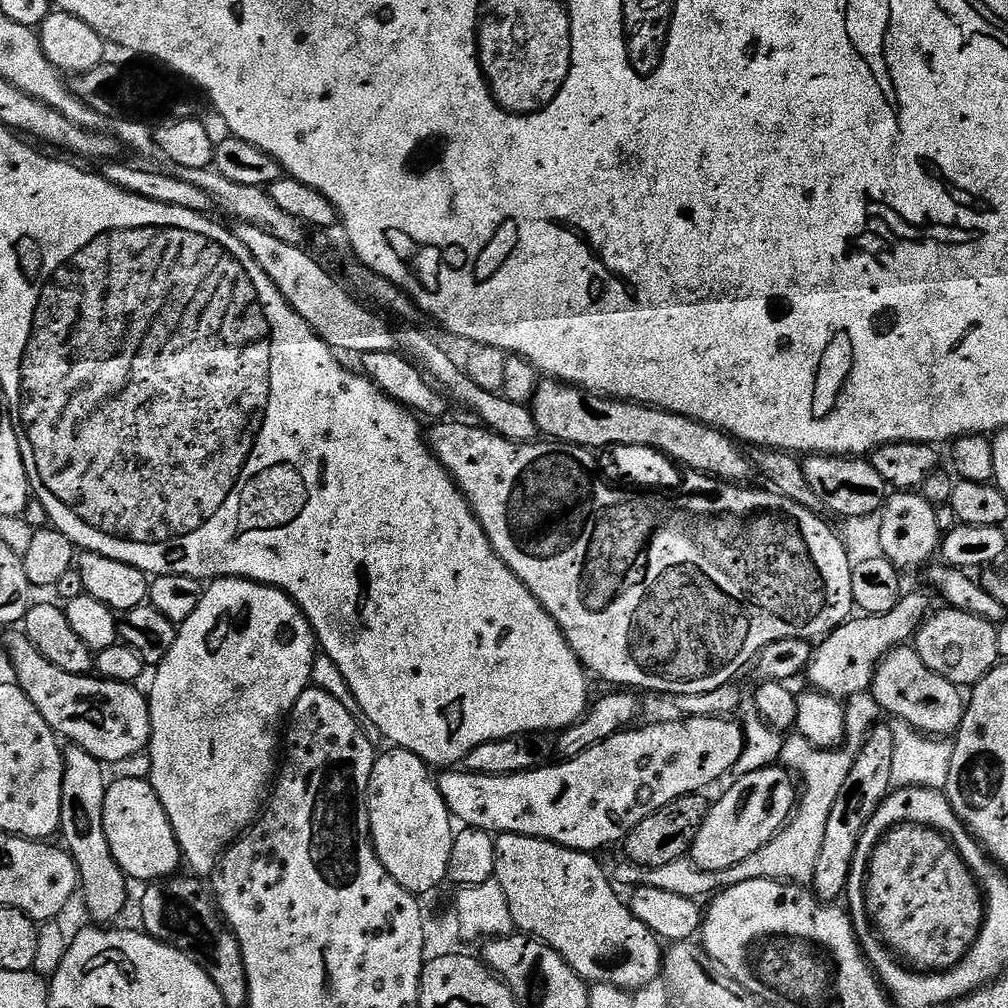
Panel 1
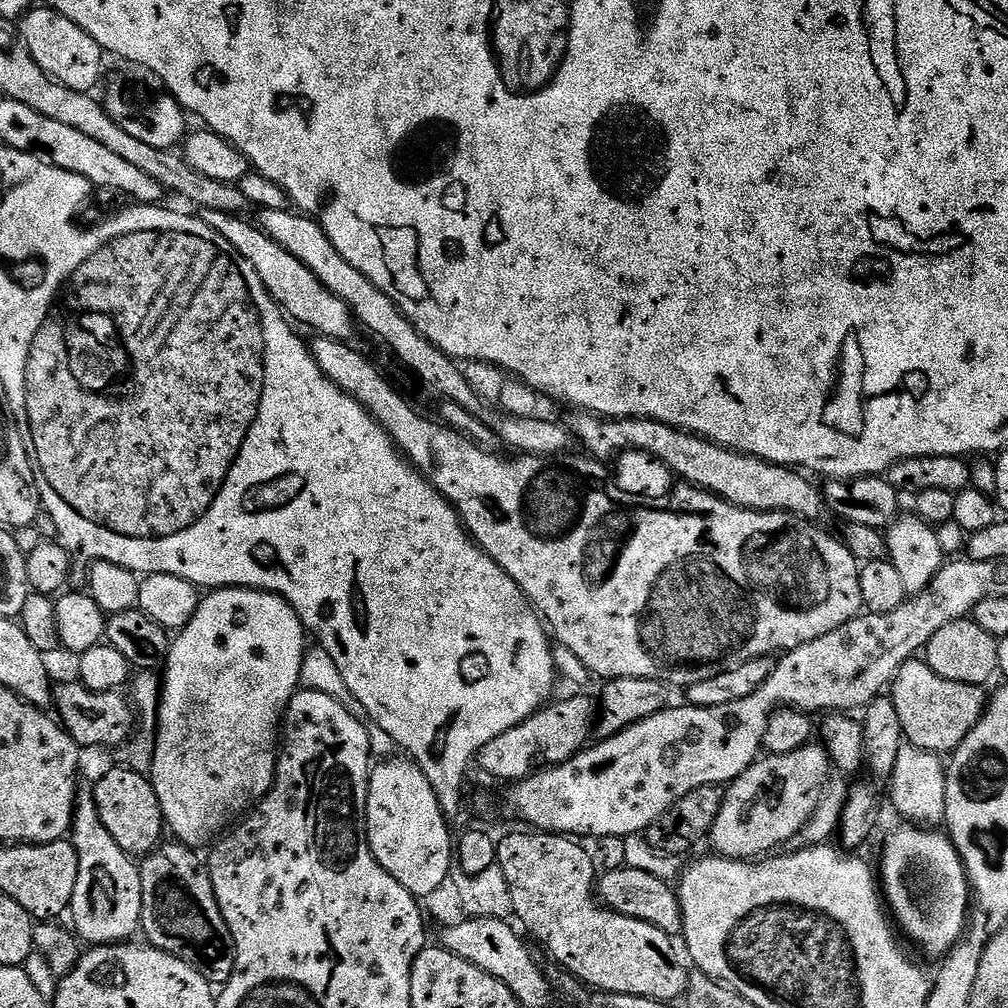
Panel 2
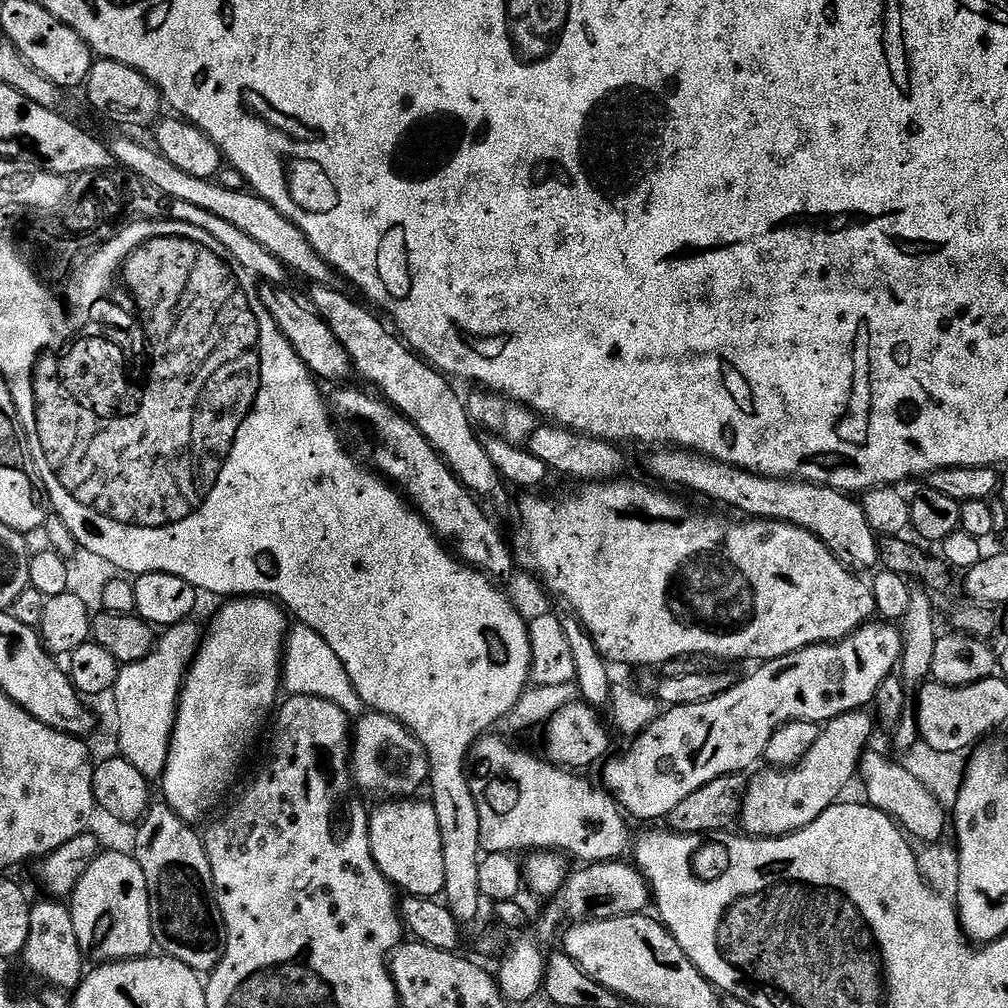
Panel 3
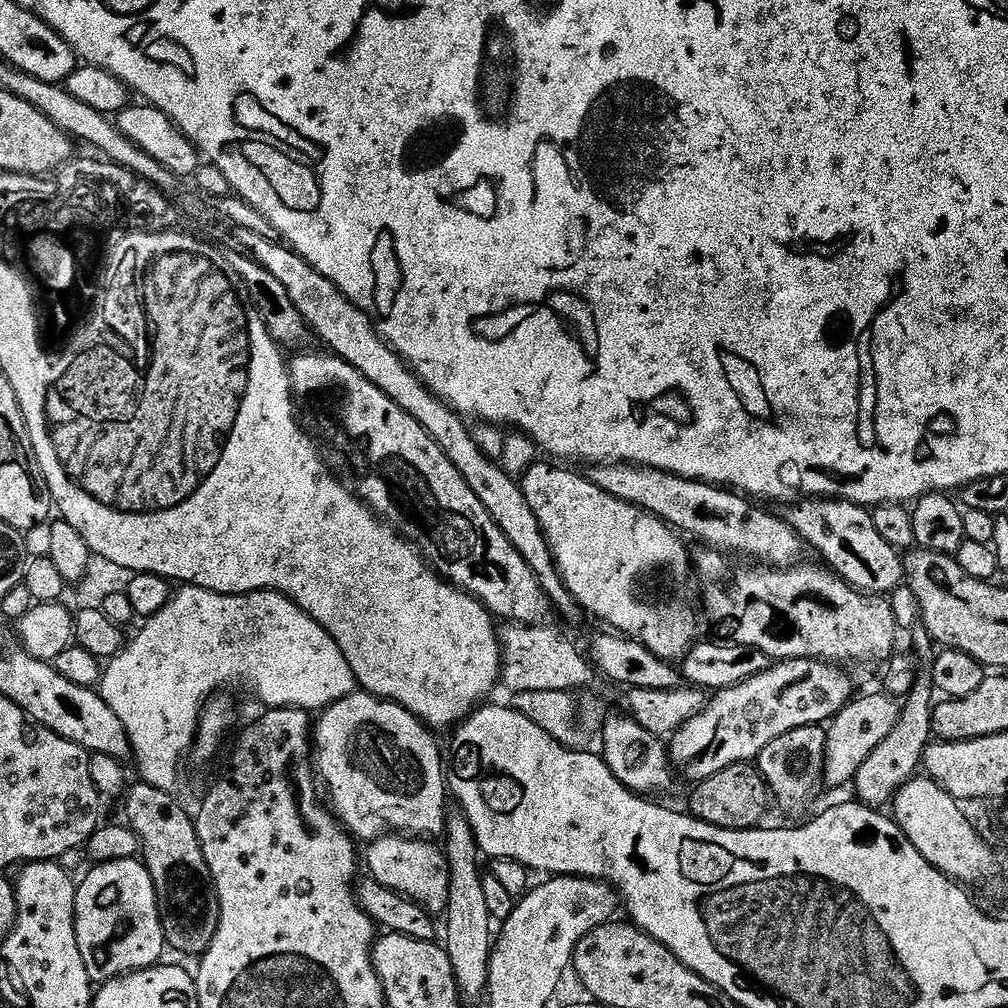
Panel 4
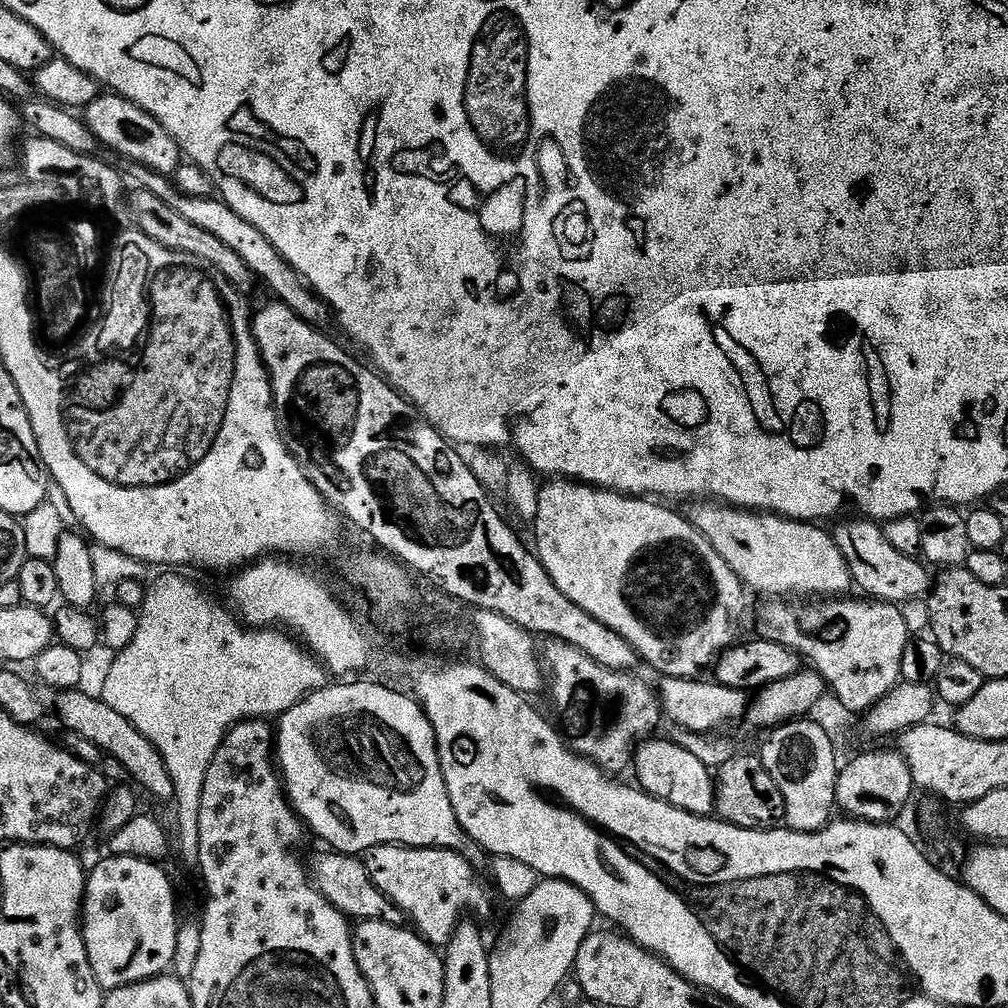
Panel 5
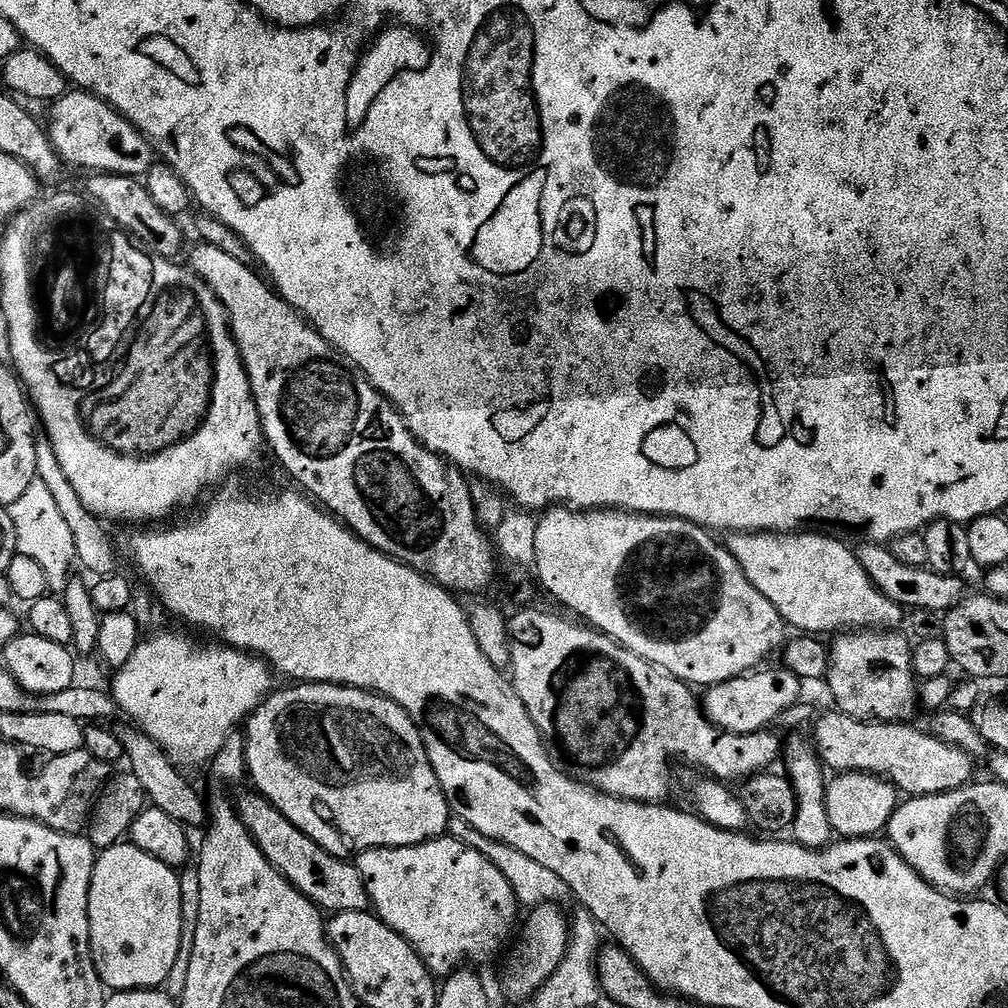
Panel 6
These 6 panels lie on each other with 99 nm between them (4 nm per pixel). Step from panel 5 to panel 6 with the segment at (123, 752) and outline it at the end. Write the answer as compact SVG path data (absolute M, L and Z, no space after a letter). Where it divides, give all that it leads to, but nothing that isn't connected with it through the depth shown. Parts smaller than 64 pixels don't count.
M128 726L128 729L122 732L122 739L127 767L137 776L139 782L142 782L142 789L145 790L151 807L170 814L170 818L174 818L189 829L195 830L199 824L201 827L206 820L206 800L196 793L195 786L184 777L187 775L172 763L172 759L145 732Z

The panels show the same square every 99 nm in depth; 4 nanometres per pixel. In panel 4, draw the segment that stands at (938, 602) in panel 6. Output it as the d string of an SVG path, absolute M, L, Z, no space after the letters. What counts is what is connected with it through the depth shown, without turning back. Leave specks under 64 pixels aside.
M804 498L789 508L792 509L786 513L788 525L809 549L817 548L819 559L857 592L890 594L905 583L901 553L878 534L867 507L835 498Z

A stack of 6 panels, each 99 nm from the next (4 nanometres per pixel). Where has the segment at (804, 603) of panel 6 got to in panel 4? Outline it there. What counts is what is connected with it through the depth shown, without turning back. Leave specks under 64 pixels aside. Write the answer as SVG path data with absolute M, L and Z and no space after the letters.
M594 464L586 475L598 490L606 490L606 494L657 516L685 537L693 536L708 544L704 546L709 549L724 554L741 552L764 566L791 566L801 559L800 551L805 551L804 541L788 525L787 519L780 517L779 520L774 513L759 508L764 506L727 487L646 468L643 464Z

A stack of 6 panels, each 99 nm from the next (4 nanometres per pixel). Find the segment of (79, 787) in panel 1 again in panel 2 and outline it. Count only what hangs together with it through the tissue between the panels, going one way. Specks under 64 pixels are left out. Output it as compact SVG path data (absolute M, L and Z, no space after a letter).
M91 787L76 793L76 809L72 815L70 839L78 854L78 882L74 882L71 927L85 945L128 942L141 931L142 882L137 861L111 837L99 816Z

